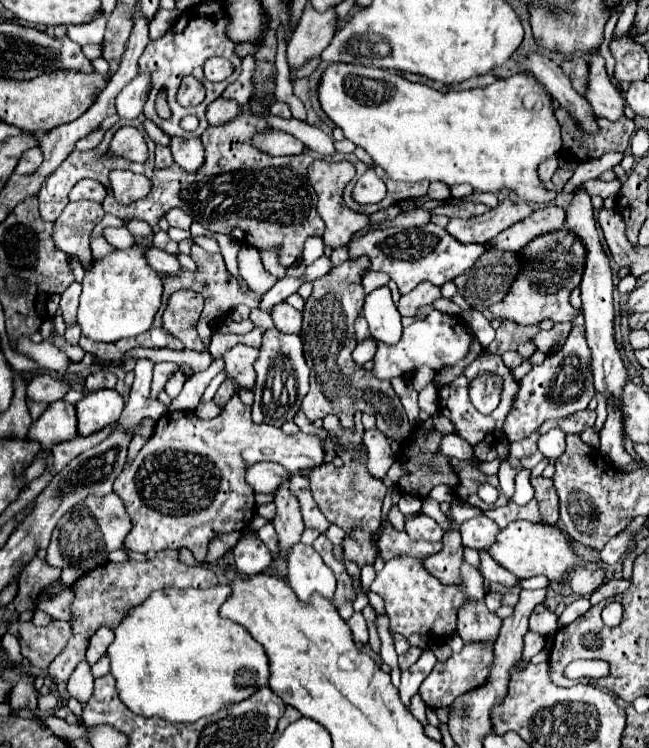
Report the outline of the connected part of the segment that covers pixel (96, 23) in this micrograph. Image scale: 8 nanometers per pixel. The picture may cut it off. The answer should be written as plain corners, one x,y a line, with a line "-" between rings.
98,12
96,18
88,24
80,24
80,26
68,26
68,36
72,40
76,40
78,44
100,44
104,40
104,30
106,30
106,14

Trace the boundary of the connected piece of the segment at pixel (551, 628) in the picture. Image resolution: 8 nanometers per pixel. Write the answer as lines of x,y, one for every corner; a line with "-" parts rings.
544,610
538,616
530,616
530,630
538,632
542,636
550,636
558,630
558,614

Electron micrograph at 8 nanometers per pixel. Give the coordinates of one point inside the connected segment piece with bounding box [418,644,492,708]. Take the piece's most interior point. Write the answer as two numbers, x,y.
462,672

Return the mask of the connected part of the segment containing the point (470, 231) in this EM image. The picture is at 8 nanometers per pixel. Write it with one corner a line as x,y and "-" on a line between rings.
510,200
500,202
496,208
488,210
482,216
476,218
452,218
450,224
446,226
446,230
462,242
478,242
478,244
486,244
492,238
496,238
500,232
504,232
506,228
510,228
512,224
524,220
526,216
530,216
534,212
534,208
526,202
522,204
514,204

